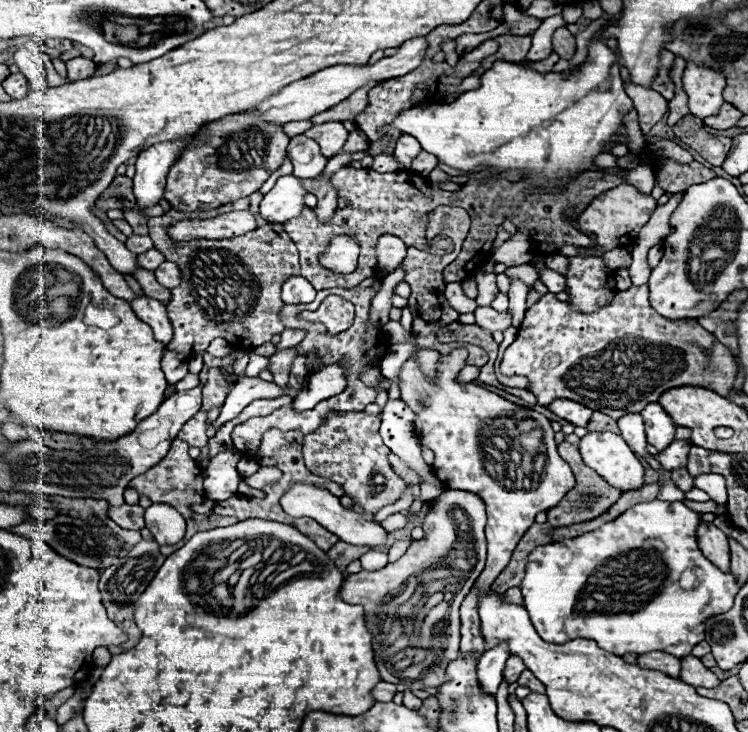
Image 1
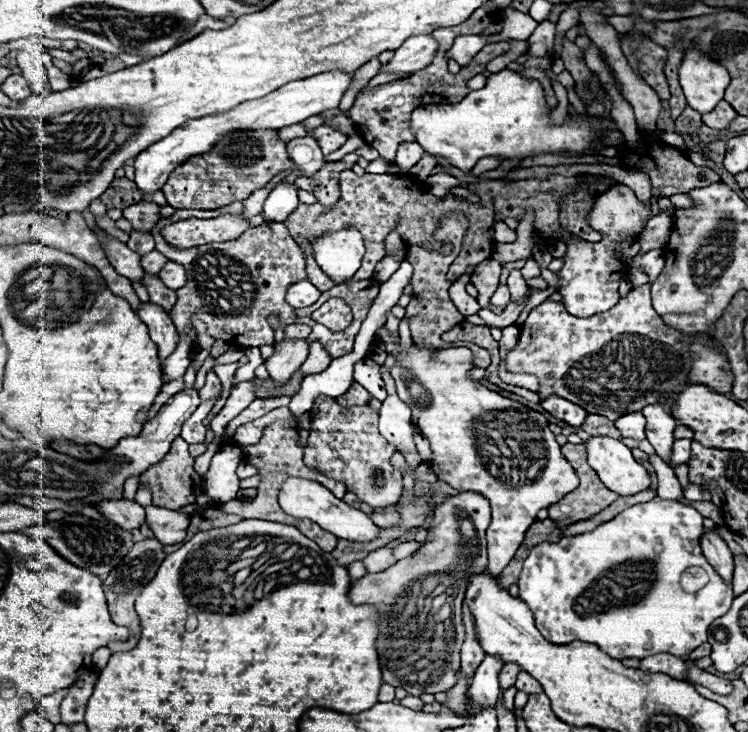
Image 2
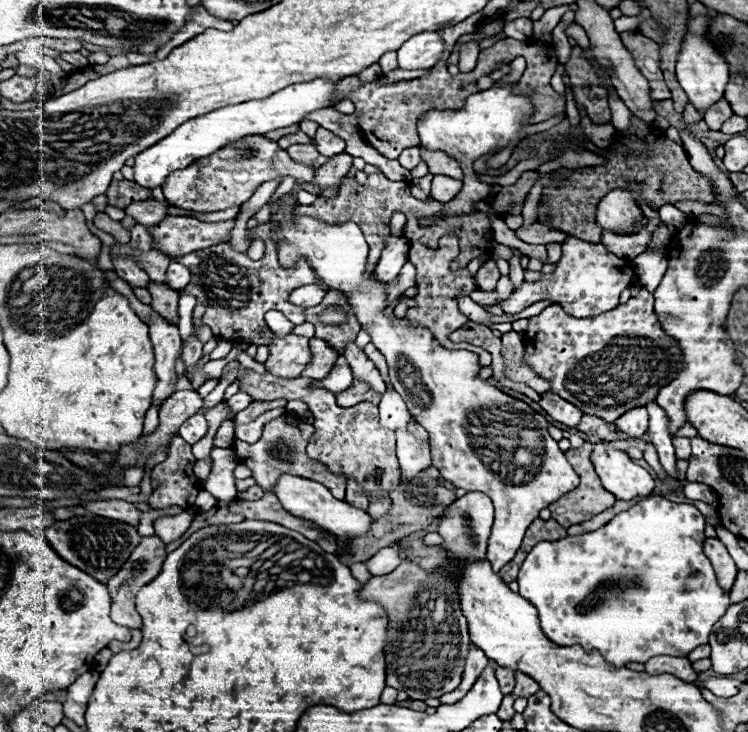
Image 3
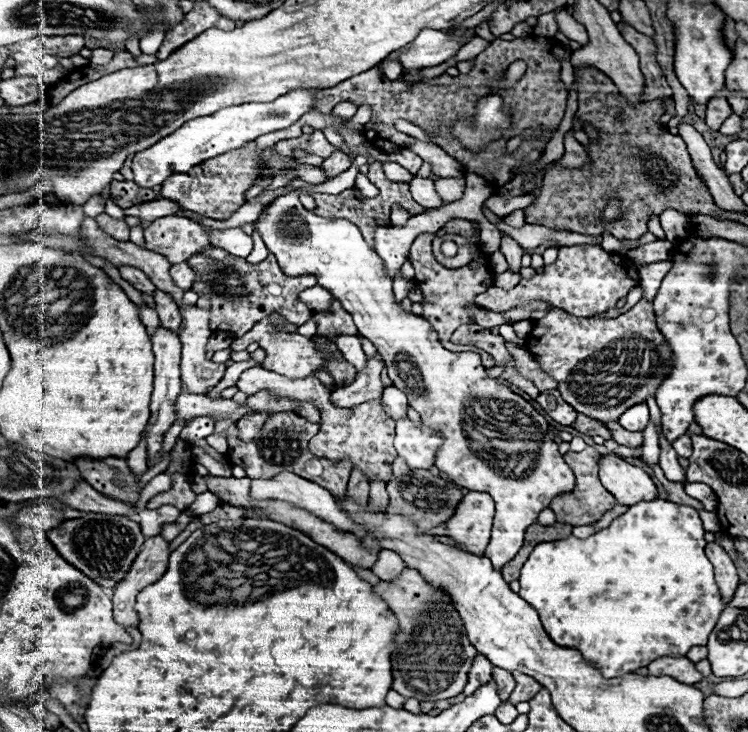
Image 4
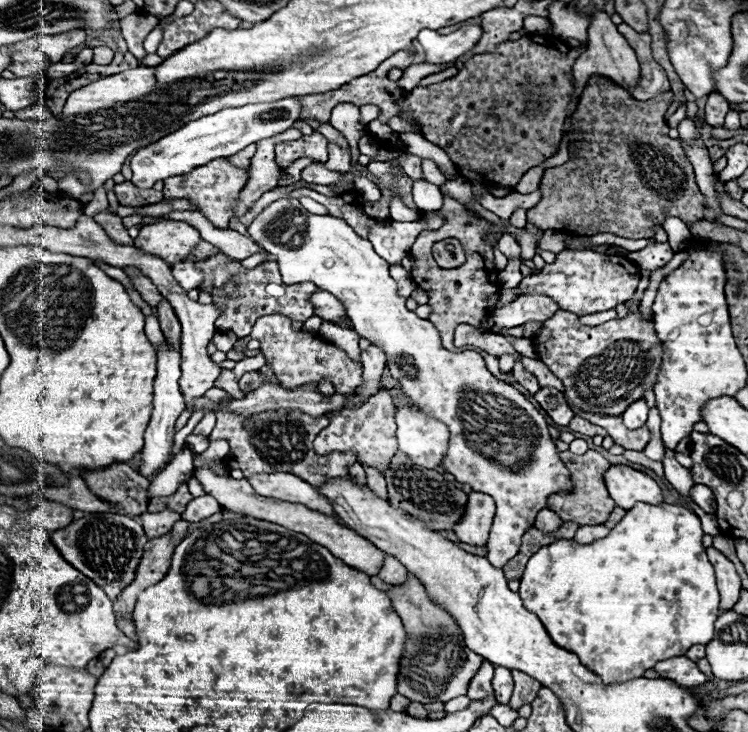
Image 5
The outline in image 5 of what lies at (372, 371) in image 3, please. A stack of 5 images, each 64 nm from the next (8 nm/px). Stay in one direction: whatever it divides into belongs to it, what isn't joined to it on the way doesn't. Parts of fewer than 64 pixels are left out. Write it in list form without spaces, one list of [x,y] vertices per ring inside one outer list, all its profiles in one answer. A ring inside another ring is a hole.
[[[324,322],[324,326],[320,328],[320,334],[330,340],[332,344],[338,344],[338,348],[342,348],[344,352],[348,352],[352,356],[352,360],[360,360],[360,346],[358,346],[358,334],[350,328],[340,328],[334,326],[330,322]]]

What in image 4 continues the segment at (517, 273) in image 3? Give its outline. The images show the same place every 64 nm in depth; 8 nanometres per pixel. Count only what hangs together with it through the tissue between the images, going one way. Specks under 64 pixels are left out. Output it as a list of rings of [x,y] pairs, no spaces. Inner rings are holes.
[[[506,236],[506,238],[502,238],[502,244],[500,244],[500,252],[506,256],[506,260],[508,260],[508,266],[510,266],[510,270],[512,272],[520,272],[520,258],[522,258],[522,248],[510,238],[510,236]]]

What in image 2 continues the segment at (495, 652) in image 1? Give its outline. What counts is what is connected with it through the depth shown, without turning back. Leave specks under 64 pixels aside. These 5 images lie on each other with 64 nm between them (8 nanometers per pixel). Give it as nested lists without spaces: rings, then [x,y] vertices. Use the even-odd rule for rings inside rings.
[[[486,654],[486,658],[482,660],[482,664],[476,668],[476,674],[472,678],[470,684],[470,704],[474,712],[478,712],[480,708],[488,708],[488,706],[496,706],[498,694],[500,694],[500,684],[498,684],[498,672],[502,670],[502,660],[498,656],[490,656]]]

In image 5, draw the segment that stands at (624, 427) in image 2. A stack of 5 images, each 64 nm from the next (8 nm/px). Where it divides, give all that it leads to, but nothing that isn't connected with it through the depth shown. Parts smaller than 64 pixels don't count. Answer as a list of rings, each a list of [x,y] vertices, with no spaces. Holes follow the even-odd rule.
[[[636,400],[622,414],[622,422],[626,424],[626,428],[640,428],[640,426],[644,426],[646,418],[648,418],[648,406],[646,406],[644,400]]]

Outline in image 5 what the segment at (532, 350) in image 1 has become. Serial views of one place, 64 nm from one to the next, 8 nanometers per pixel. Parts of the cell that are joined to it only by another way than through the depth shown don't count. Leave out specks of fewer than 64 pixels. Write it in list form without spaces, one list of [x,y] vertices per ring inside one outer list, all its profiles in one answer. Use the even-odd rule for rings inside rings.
[[[560,310],[552,318],[542,322],[542,330],[532,338],[532,346],[538,352],[540,360],[550,368],[550,372],[562,380],[564,396],[572,406],[584,412],[606,416],[620,416],[634,400],[644,398],[646,388],[654,388],[662,364],[662,342],[654,332],[654,322],[652,318],[644,320],[640,310],[600,326],[584,326],[576,314]]]

